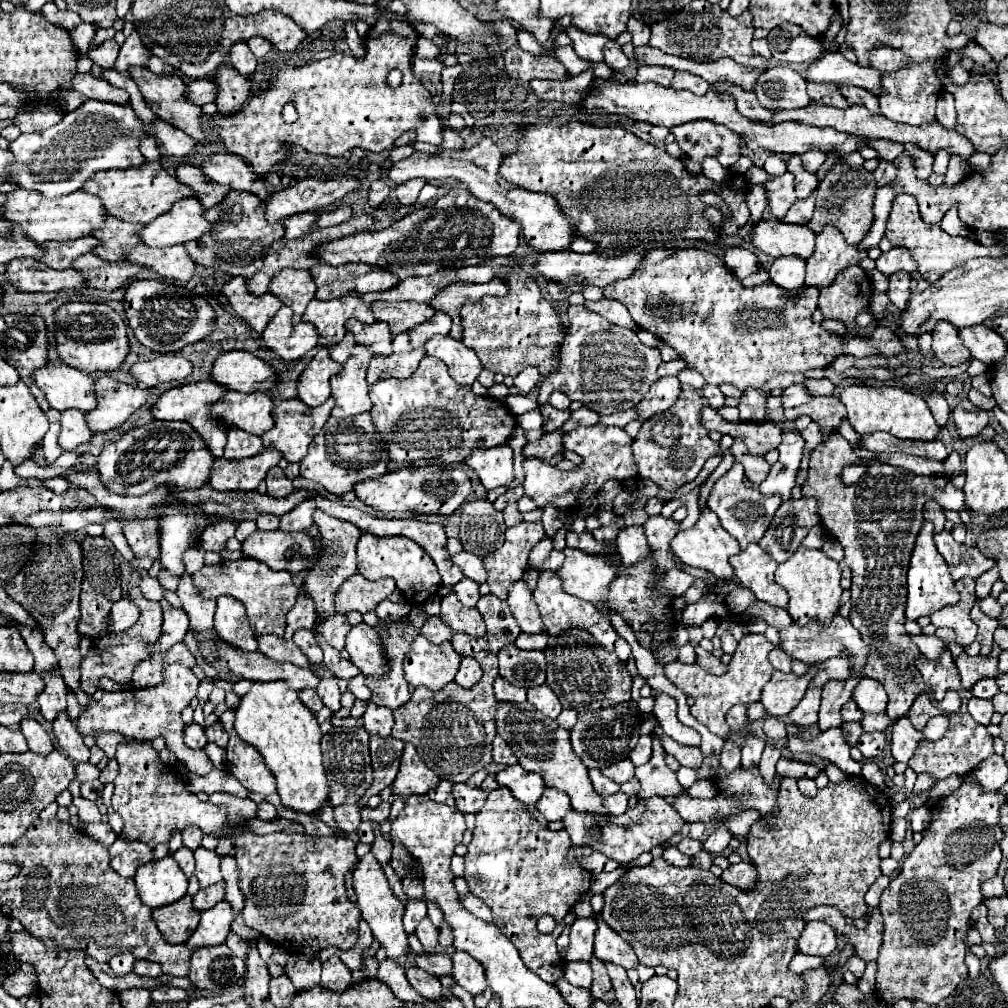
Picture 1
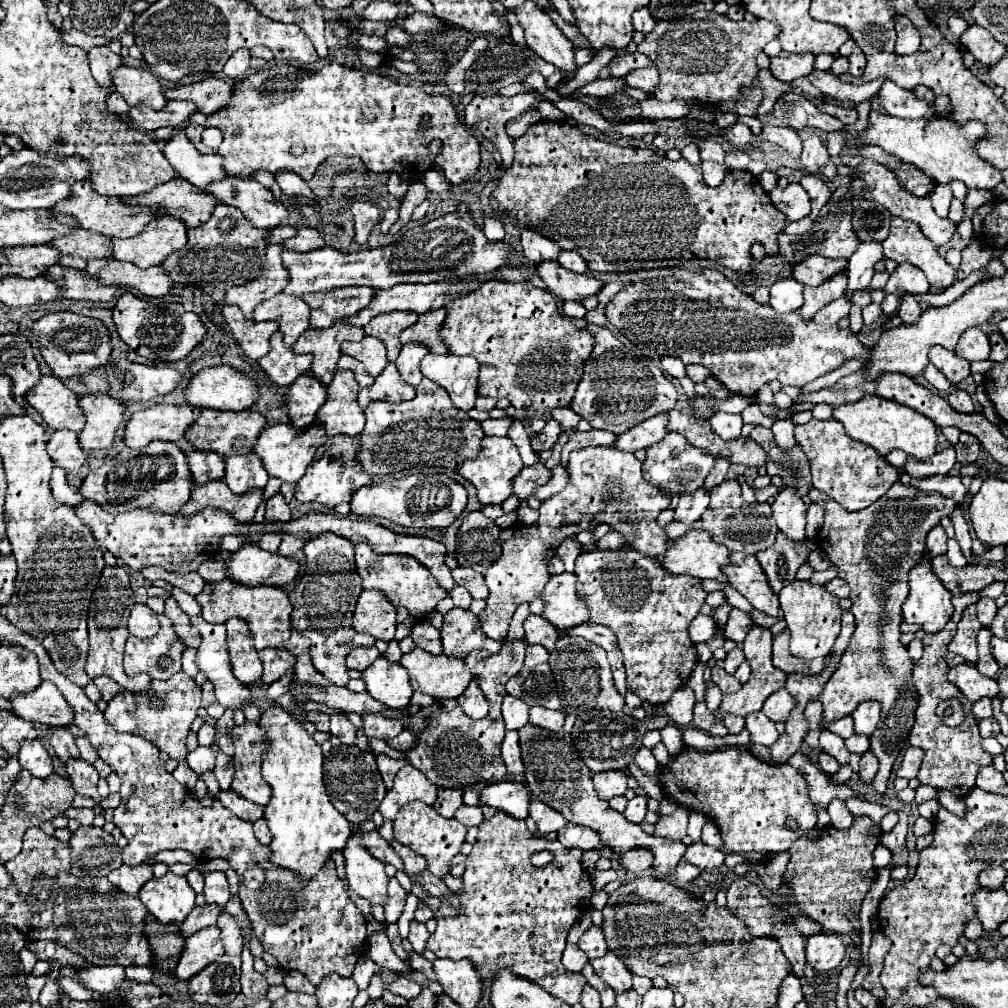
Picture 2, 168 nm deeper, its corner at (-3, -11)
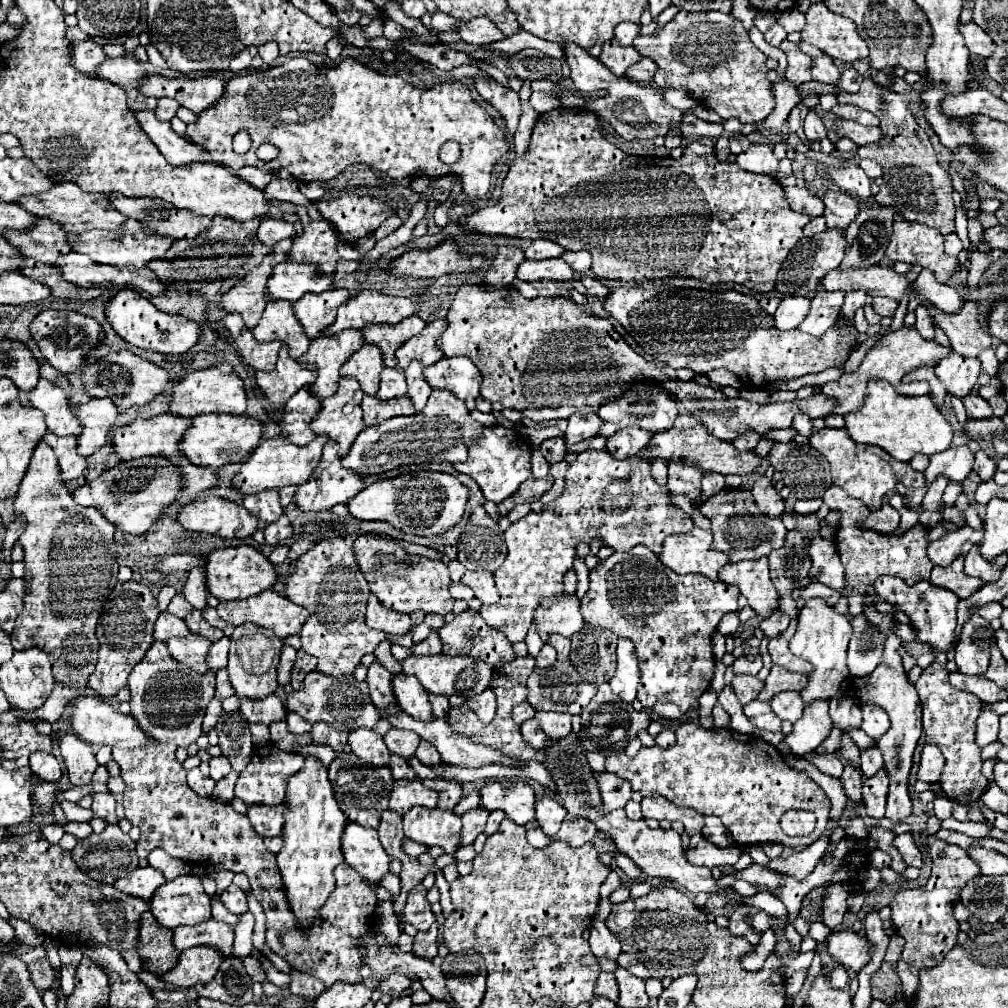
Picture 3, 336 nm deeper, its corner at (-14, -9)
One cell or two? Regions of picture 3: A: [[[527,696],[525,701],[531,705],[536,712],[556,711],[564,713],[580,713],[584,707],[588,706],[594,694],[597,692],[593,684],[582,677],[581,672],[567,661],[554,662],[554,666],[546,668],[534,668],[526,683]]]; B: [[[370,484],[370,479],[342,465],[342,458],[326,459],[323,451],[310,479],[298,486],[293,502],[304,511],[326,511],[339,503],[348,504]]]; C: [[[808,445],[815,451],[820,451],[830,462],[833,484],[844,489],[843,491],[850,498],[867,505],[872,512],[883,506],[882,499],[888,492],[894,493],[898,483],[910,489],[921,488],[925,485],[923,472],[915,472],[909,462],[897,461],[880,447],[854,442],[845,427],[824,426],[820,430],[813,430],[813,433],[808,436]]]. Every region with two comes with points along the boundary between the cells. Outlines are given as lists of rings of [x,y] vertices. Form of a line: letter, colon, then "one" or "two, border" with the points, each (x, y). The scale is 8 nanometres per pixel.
A: one
B: one
C: one

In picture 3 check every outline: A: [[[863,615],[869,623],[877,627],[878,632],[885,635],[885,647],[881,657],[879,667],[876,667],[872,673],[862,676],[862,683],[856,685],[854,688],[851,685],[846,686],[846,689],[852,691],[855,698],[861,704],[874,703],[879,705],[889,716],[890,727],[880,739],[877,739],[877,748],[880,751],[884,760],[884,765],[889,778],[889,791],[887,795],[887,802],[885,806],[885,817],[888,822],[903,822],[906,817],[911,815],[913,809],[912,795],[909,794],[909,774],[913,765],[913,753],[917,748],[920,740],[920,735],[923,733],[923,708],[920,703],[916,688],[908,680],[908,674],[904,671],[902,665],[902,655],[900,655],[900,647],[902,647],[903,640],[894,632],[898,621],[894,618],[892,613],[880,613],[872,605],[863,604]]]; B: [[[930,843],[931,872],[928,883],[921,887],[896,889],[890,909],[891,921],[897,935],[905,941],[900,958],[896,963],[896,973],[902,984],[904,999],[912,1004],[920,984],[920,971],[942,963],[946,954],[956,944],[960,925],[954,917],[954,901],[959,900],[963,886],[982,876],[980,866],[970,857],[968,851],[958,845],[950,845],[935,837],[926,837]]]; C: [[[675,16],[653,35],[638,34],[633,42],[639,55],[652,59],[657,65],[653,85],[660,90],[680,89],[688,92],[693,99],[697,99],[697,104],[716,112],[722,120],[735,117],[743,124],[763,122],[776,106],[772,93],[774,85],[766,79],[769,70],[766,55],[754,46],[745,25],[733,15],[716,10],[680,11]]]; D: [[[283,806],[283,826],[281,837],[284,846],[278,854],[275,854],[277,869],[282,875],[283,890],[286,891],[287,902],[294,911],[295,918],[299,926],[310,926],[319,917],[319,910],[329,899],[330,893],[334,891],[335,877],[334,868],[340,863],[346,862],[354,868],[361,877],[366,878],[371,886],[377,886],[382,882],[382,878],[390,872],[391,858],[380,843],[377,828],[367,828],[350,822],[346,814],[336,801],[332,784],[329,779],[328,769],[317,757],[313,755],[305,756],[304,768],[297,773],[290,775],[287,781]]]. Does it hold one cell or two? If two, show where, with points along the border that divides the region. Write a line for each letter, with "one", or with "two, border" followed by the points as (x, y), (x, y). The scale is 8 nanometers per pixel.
A: one
B: one
C: one
D: two, border (351, 822), (341, 834), (341, 853), (345, 861)

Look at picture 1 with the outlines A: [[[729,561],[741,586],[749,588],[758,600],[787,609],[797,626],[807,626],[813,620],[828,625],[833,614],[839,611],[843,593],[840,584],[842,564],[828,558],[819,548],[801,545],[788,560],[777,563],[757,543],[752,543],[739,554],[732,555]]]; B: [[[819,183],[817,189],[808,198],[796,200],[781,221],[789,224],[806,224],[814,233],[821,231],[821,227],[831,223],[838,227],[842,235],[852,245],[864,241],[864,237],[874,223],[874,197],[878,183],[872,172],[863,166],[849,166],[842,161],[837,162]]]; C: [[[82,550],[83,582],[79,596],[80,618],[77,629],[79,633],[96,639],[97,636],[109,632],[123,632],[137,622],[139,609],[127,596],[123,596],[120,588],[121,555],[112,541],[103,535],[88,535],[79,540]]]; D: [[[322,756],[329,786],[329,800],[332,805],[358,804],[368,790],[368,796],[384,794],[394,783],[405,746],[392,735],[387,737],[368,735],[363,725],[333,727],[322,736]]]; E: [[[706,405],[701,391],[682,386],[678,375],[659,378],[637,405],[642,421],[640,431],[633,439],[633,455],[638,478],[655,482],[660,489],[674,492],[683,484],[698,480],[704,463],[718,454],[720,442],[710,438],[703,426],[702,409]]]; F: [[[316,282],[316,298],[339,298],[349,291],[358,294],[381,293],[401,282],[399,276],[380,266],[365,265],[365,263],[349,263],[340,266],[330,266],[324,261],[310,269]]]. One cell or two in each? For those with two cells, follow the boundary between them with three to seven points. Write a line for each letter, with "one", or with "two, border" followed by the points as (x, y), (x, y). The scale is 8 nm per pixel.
A: two, border (778, 563), (774, 571), (774, 580), (787, 593), (787, 608)
B: two, border (816, 190), (814, 212), (807, 224)
C: two, border (121, 597), (111, 605), (108, 611), (105, 623), (107, 630)
D: two, border (369, 735), (368, 749), (372, 781), (368, 786), (368, 790)
E: two, border (682, 386), (678, 397), (669, 408), (656, 412), (642, 421)
F: one

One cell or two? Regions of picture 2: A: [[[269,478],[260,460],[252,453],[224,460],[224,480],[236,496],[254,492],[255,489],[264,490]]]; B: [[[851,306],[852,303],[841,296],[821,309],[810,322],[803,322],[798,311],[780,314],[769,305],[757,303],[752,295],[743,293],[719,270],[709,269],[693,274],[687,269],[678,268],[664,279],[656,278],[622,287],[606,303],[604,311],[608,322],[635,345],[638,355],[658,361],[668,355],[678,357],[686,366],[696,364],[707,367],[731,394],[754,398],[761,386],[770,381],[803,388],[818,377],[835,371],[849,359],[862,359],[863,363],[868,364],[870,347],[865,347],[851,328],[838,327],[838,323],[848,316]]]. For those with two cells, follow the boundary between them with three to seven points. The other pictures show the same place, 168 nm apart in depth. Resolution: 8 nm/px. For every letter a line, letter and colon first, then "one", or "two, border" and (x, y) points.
A: one
B: one

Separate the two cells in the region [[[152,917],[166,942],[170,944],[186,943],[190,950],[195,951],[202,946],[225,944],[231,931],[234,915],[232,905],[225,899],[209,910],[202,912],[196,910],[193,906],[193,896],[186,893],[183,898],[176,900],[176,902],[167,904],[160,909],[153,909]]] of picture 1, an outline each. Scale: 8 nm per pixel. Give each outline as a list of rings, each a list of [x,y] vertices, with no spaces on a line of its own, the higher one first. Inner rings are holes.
[[[185,894],[180,900],[152,910],[154,923],[170,944],[183,944],[196,930],[201,911],[193,906],[193,896]]]
[[[222,900],[201,913],[200,923],[186,944],[190,950],[195,951],[202,946],[225,944],[233,923],[232,905],[227,900]]]

